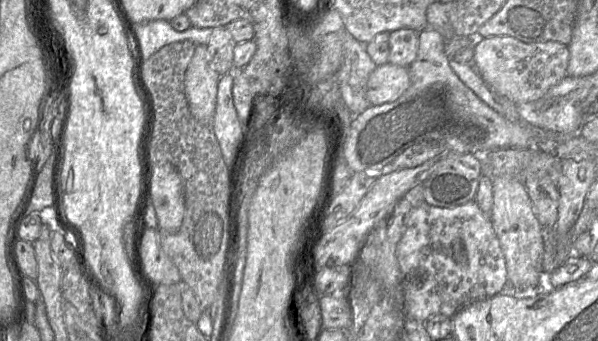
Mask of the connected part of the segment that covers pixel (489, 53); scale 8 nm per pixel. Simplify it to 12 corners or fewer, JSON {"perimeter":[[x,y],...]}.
{"perimeter":[[478,38],[473,66],[516,105],[567,73],[568,47]]}

